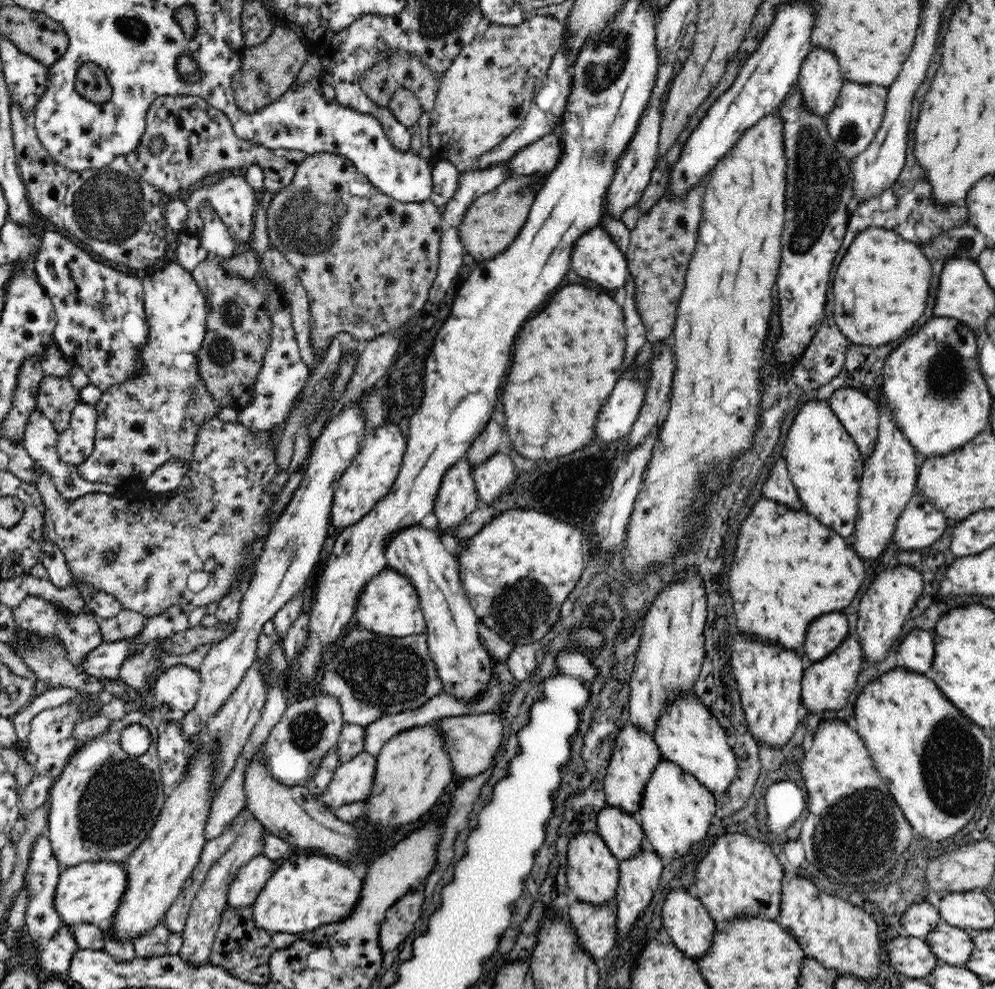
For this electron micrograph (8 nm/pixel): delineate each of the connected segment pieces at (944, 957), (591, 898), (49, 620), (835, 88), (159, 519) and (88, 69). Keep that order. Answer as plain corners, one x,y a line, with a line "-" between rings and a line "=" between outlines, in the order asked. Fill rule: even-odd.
943,922
924,939
936,959
952,967
966,967
975,950
975,940
970,931
966,932
=
586,833
576,836
572,844
568,844
567,883
580,902
589,906
608,906
615,901
619,883
618,859
606,847
606,843
598,833
=
27,596
18,608
13,610
13,615
17,626
26,635
35,634
38,638
42,636
57,636
61,643
66,647
67,656
78,668
86,654
98,648
102,643
102,633
96,622
96,616
88,609
82,613
74,614
66,610
64,606
52,605
51,602
39,596
=
814,45
802,63
797,81
804,104
818,116
825,117
836,104
844,82
836,56
824,50
824,46
=
216,417
204,421
200,426
196,436
196,444
193,445
189,470
186,476
184,476
185,478
182,480
180,488
175,492
152,493
138,491
130,496
130,498
115,497
110,494
104,494
104,492
90,492
78,498
67,500
62,494
58,493
58,489
56,489
49,475
42,471
42,467
37,467
37,472
40,475
38,476
37,490
40,492
44,503
42,539
48,541
48,543
52,543
53,546
63,553
68,569
70,569
70,575
72,575
72,582
78,583
78,585
86,583
86,585
90,585
90,587
100,592
111,594
120,601
124,609
138,612
147,619
165,613
165,610
170,607
178,607
184,615
189,616
195,608
206,608
212,603
218,604
219,600
222,600
234,587
237,587
238,583
242,585
240,589
246,590
253,577
253,570
256,569
256,564
258,564
258,560
260,560
260,556
264,552
263,548
268,533
278,518
278,516
275,516
275,512
271,512
271,506
280,493
269,493
267,492
267,487
279,473
279,468
276,465
275,452
267,444
267,436
255,438
255,436
251,436
251,433
237,422
224,422
-
108,554
114,554
114,560
108,561
106,559
-
196,570
208,572
209,580
204,589
199,592
192,592
186,587
186,580
=
82,62
76,72
74,88
90,102
105,103
110,100
113,90
104,68
94,62

